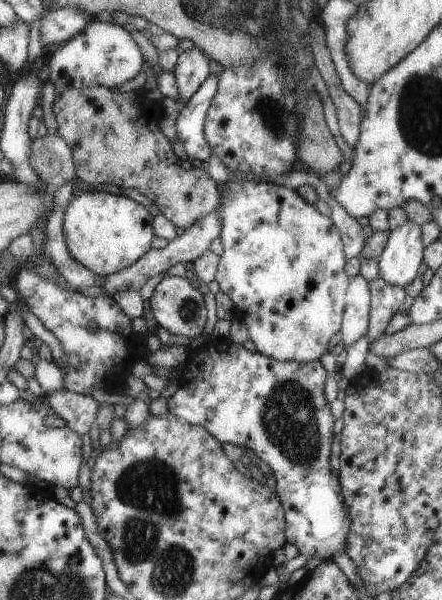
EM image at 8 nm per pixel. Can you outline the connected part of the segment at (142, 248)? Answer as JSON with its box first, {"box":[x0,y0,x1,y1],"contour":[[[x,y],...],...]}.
{"box":[63,191,155,278],"contour":[[[99,191],[73,196],[64,213],[63,233],[71,257],[103,278],[135,265],[155,239],[153,217],[143,205],[126,196]]]}

